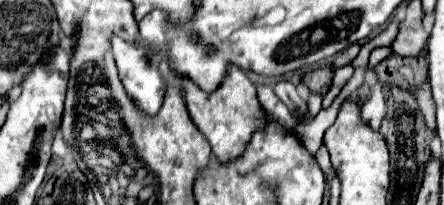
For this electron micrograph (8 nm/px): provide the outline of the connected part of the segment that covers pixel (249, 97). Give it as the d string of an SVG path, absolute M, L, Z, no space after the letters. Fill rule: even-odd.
M234 64L228 66L226 76L214 92L200 90L188 76L182 76L182 86L186 92L186 106L194 124L202 130L212 146L212 154L220 162L238 158L244 152L244 144L250 140L252 132L262 126L262 106L256 98L256 88L248 76Z

